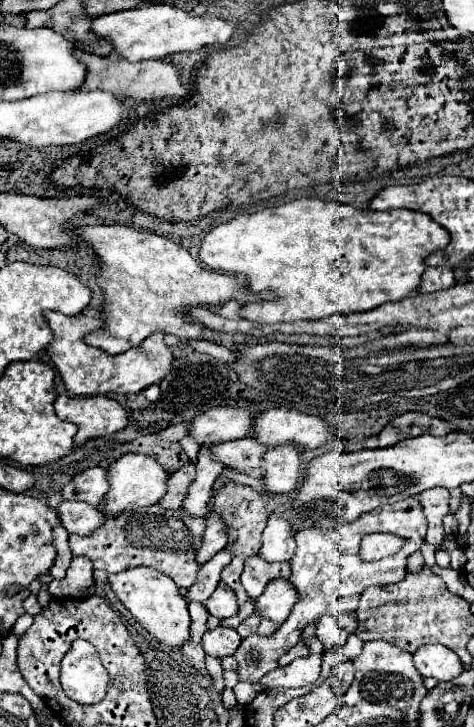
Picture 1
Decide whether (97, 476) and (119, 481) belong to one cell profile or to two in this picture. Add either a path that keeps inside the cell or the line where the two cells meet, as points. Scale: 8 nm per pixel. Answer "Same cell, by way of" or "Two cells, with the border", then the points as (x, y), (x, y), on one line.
Two cells, with the border (97, 507), (101, 505), (101, 501), (103, 501), (103, 499), (106, 497), (106, 494), (108, 494), (109, 490), (108, 469), (106, 466)

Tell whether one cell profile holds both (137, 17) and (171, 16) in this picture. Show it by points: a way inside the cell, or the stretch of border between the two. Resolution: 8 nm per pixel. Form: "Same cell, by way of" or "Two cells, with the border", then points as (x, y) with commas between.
Same cell, by way of (154, 15)

